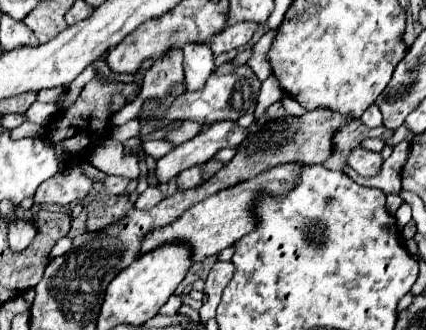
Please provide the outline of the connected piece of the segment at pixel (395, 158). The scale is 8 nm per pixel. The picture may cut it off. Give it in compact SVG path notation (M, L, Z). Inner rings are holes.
M403 141L403 143L393 147L393 153L391 153L389 159L385 159L379 175L375 175L375 177L361 177L348 165L344 167L344 173L351 177L351 179L355 179L357 183L361 183L361 185L377 187L377 189L381 189L385 193L399 195L401 189L403 189L399 175L401 175L401 167L405 165L407 157L409 157L409 141Z

